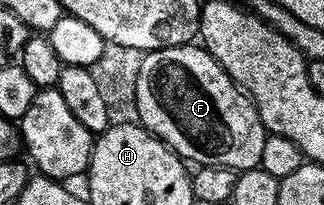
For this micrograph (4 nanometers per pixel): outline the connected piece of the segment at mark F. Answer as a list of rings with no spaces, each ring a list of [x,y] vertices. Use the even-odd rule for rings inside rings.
[[[194,42],[144,54],[141,73],[137,73],[137,113],[138,122],[166,143],[180,159],[195,162],[199,167],[227,167],[236,173],[259,167],[261,149],[269,134],[247,92],[227,76],[225,69],[221,69],[219,62],[203,46]]]

